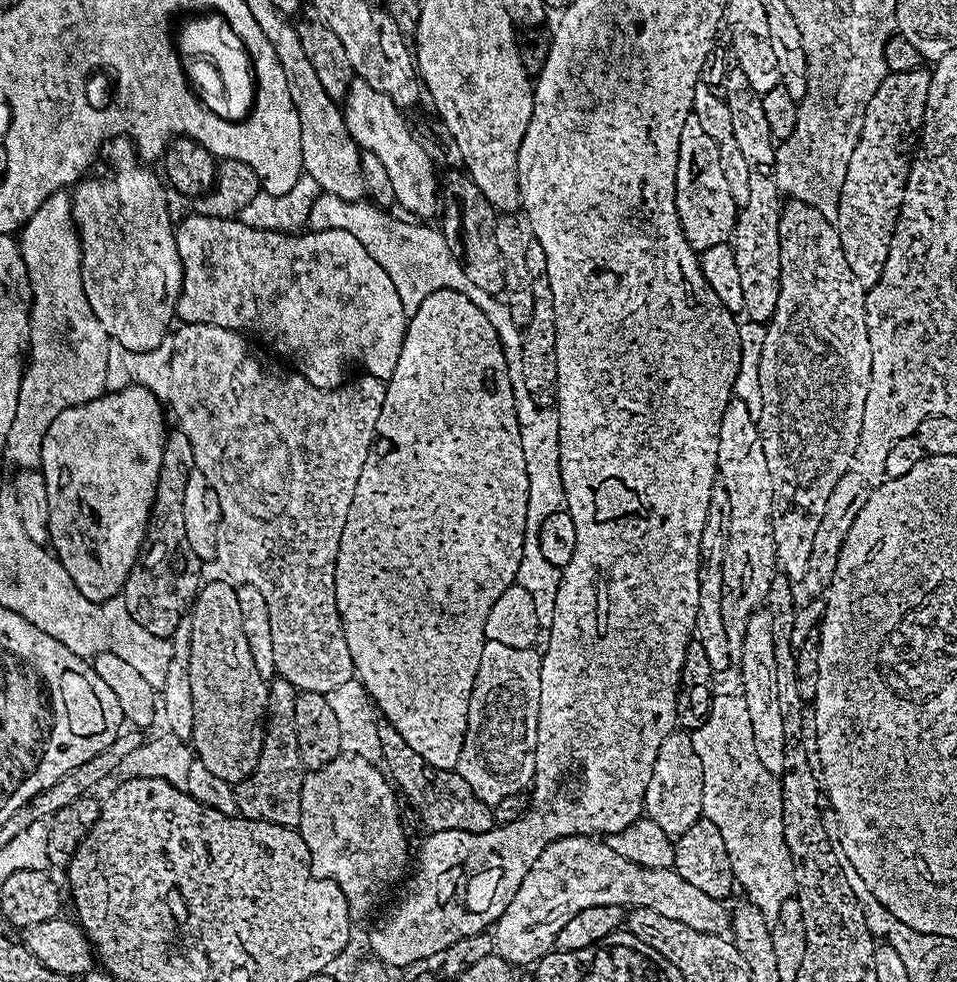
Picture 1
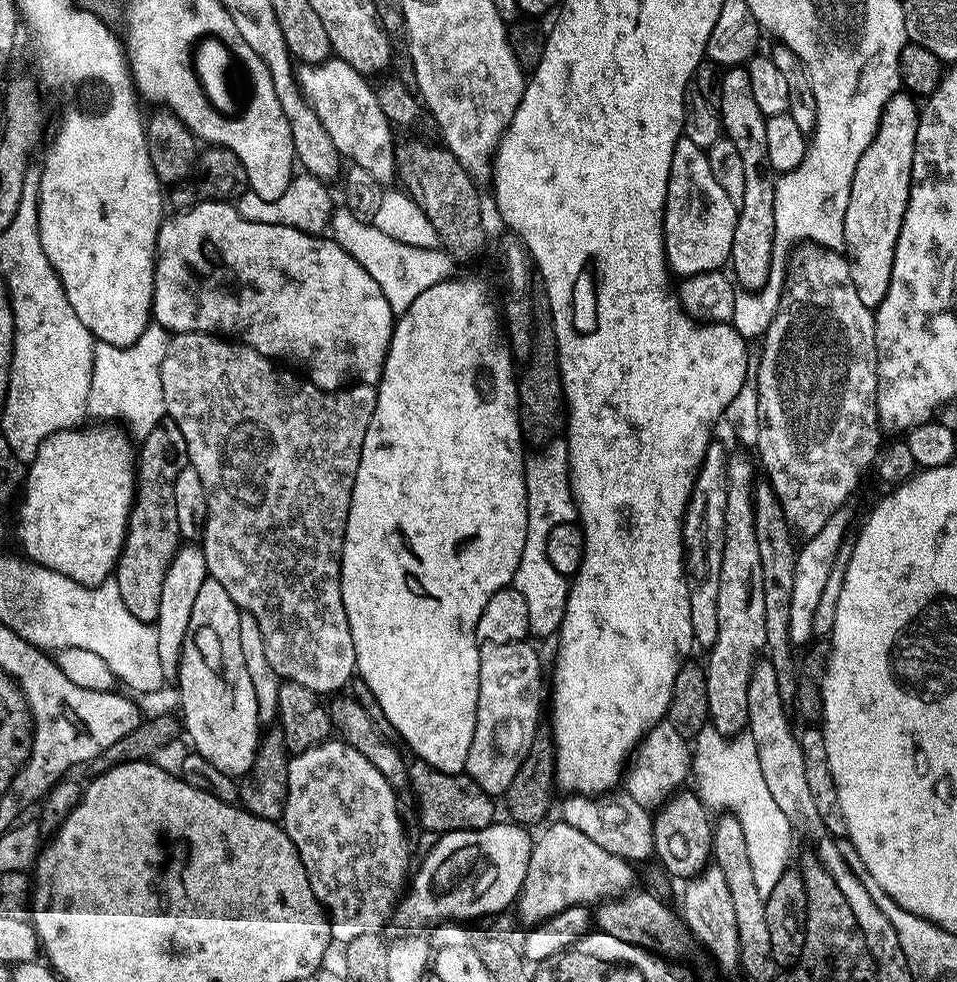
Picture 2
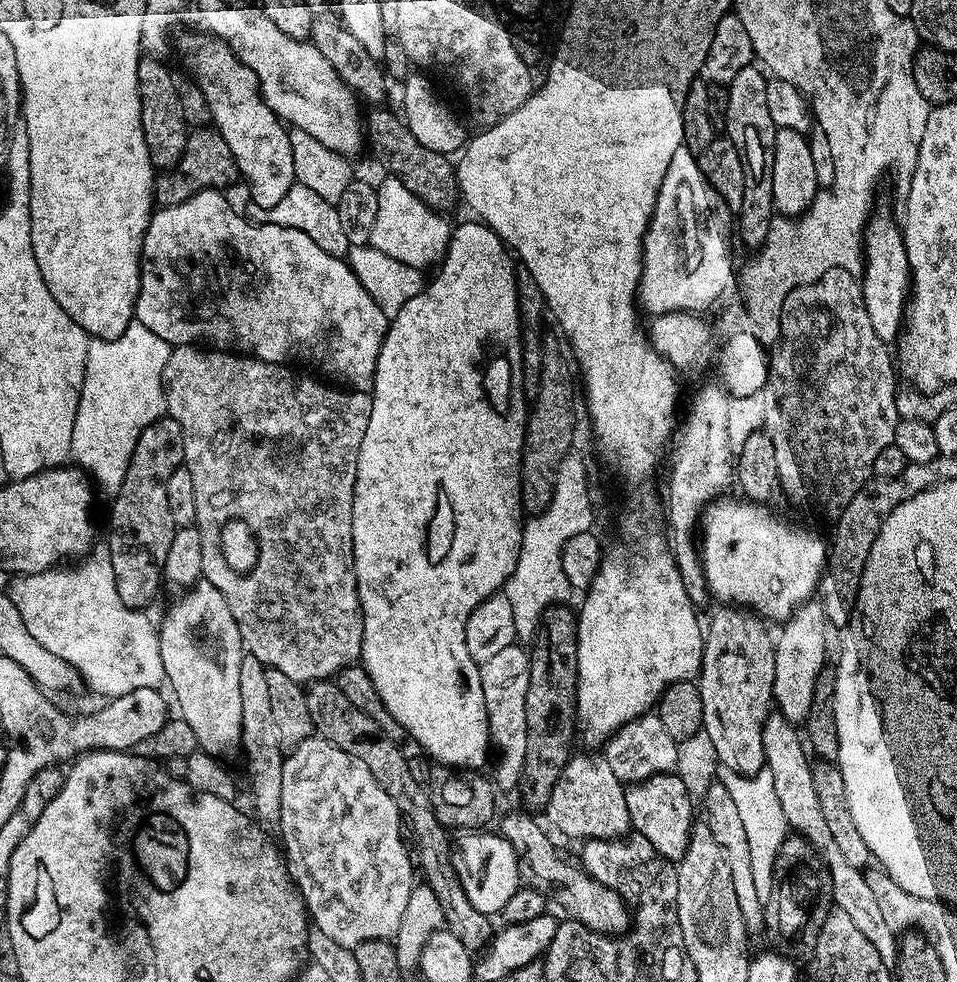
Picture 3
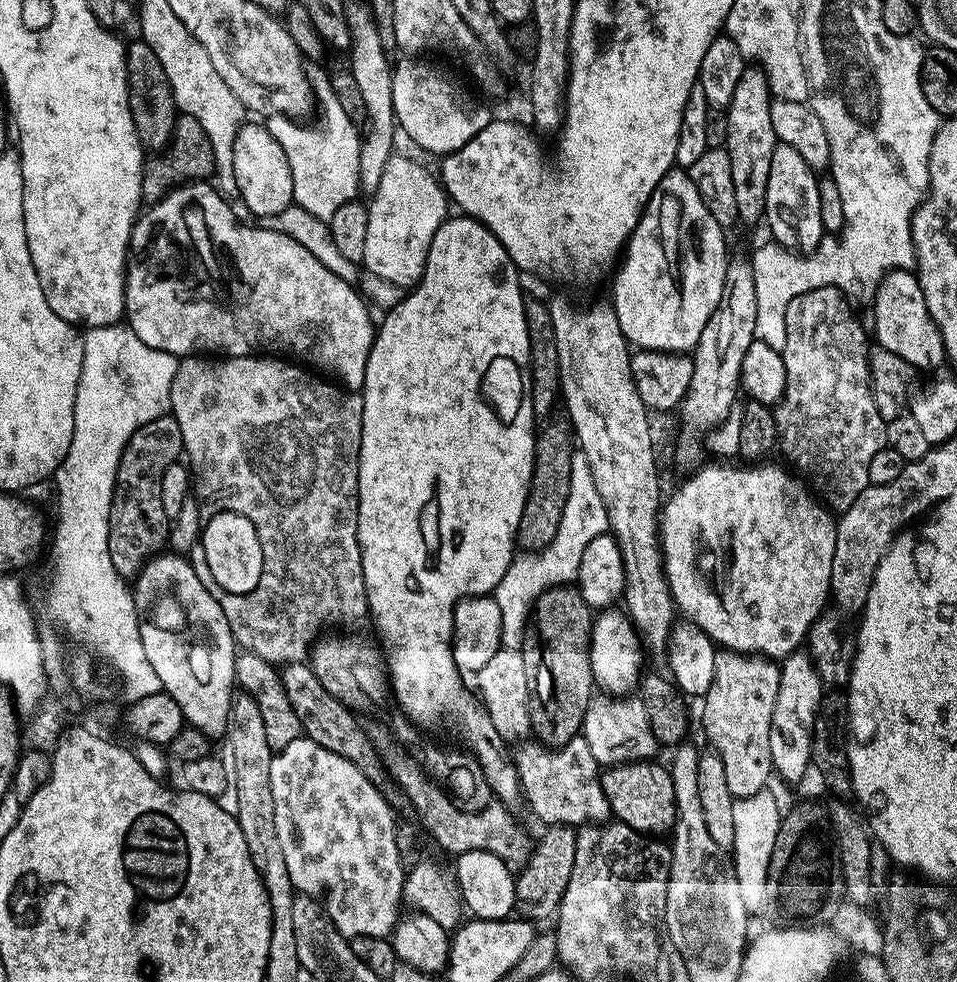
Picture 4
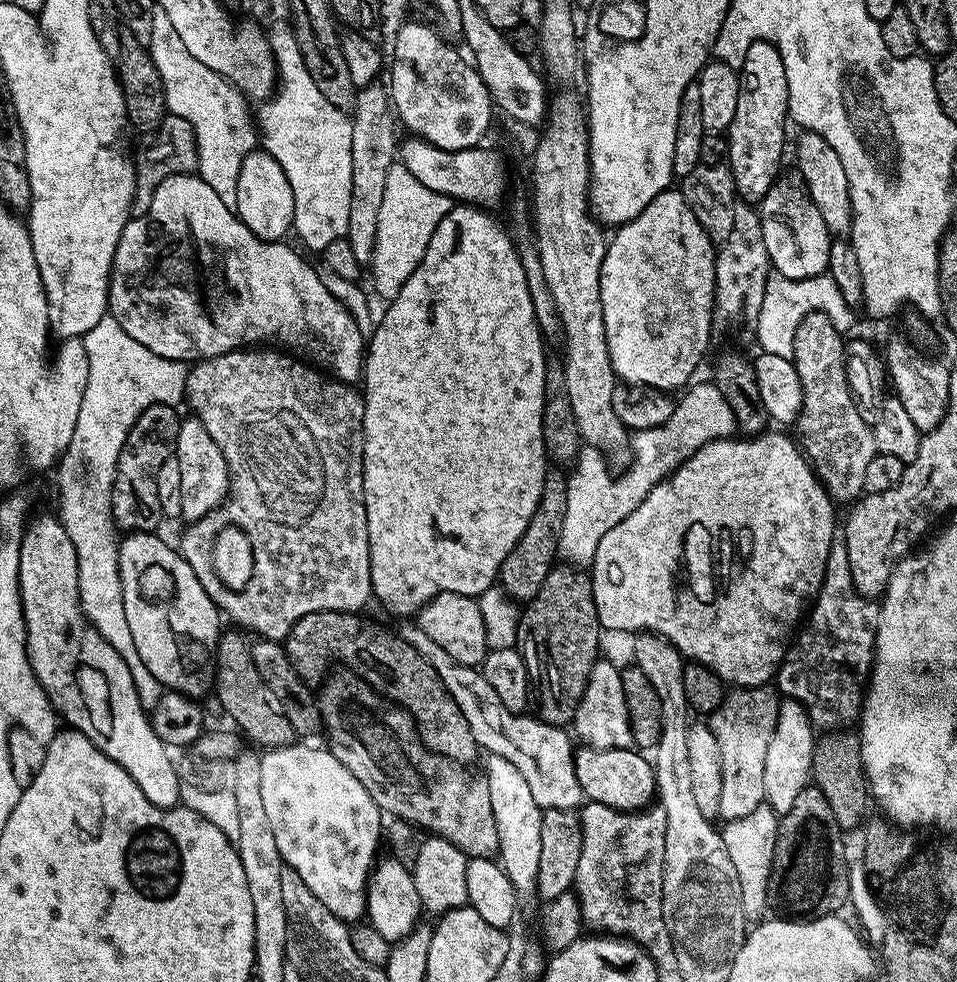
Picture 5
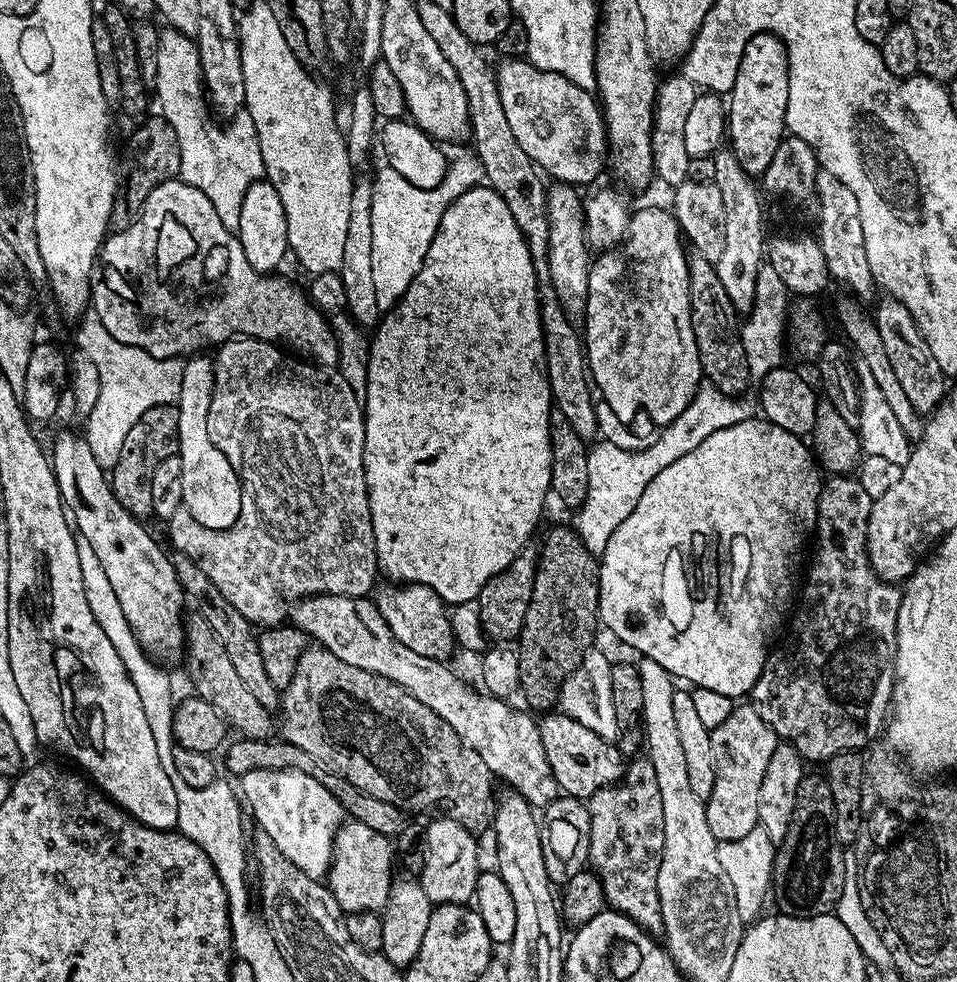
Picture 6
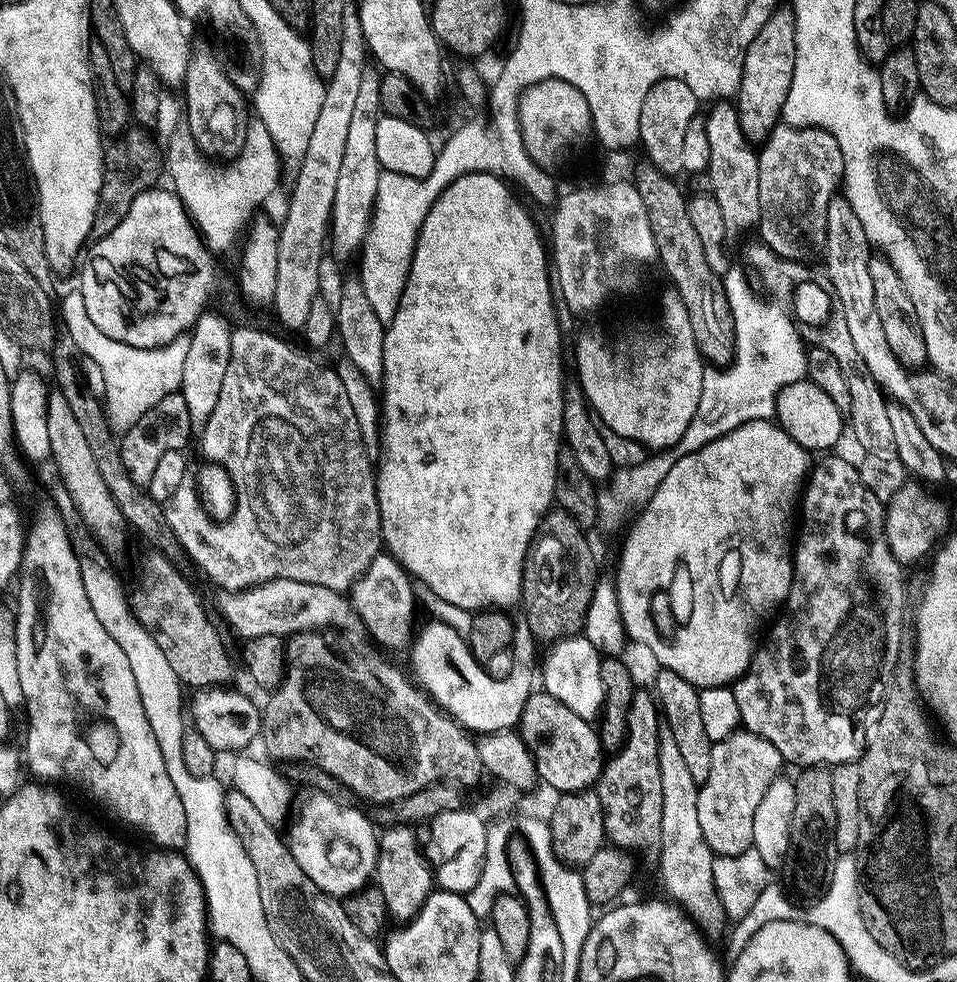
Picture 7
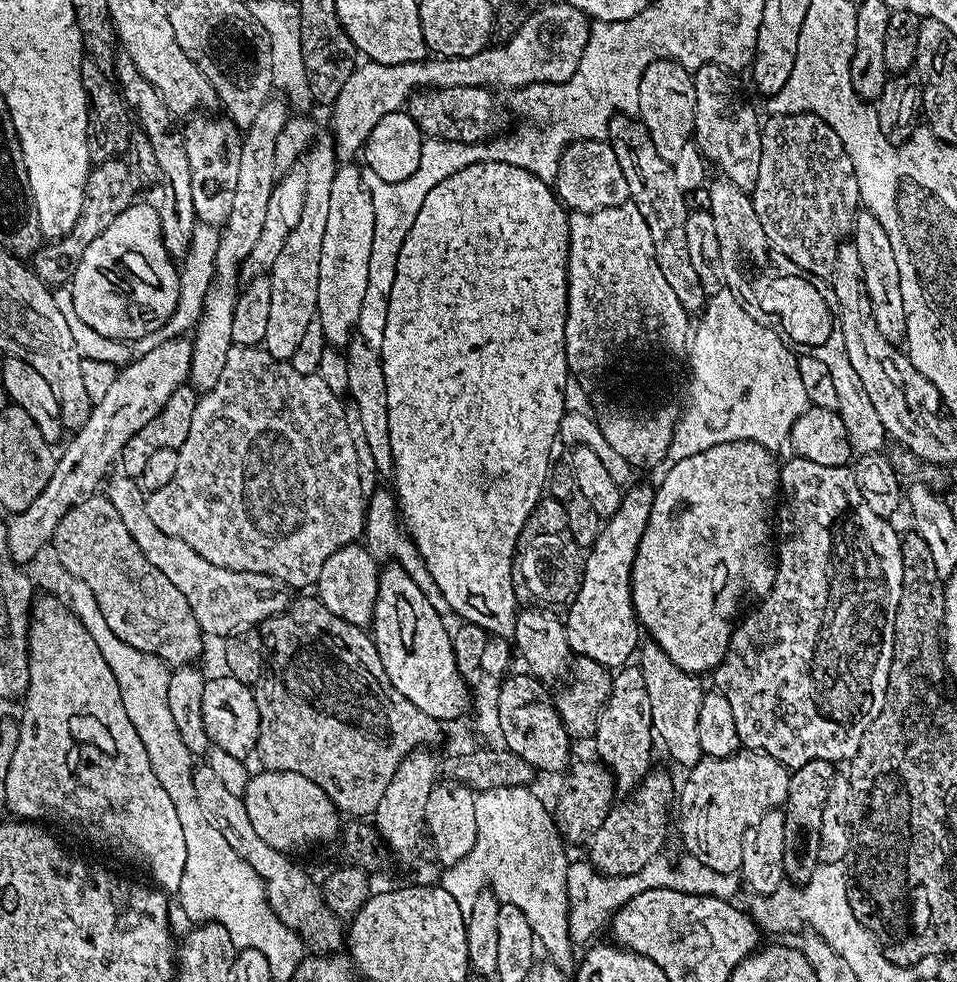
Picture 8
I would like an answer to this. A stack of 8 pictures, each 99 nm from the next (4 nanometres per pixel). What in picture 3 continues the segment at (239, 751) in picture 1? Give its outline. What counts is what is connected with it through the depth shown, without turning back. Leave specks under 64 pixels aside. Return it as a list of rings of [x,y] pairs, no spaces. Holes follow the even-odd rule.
[[[203,578],[196,581],[193,587],[181,591],[180,596],[168,608],[164,621],[159,621],[160,649],[167,687],[172,687],[176,695],[176,704],[180,707],[179,715],[194,730],[199,747],[212,756],[228,758],[228,755],[239,749],[242,738],[242,697],[239,690],[238,670],[246,654],[244,639],[240,636],[238,622],[222,598],[222,590]]]

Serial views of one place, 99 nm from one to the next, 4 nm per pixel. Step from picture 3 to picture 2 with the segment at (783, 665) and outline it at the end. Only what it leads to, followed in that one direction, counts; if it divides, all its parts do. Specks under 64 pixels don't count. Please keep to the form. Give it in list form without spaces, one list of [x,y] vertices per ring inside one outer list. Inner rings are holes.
[[[847,507],[839,508],[826,522],[826,526],[818,530],[818,534],[809,536],[803,541],[802,547],[796,553],[794,594],[790,594],[790,626],[788,627],[788,636],[792,639],[793,645],[800,646],[807,640],[813,639],[814,610],[822,599],[822,590],[830,578],[830,570],[834,570],[836,555],[845,547],[844,535],[847,534],[848,523],[852,520],[848,511]]]

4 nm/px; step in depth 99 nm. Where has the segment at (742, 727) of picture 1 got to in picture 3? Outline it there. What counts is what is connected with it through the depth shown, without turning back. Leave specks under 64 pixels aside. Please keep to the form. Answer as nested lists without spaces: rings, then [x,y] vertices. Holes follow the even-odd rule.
[[[761,770],[754,776],[742,776],[739,772],[725,771],[722,781],[738,806],[747,841],[750,842],[751,872],[754,874],[755,889],[758,890],[758,897],[766,902],[772,889],[775,855],[778,854],[782,842],[790,835],[786,814],[782,814],[778,794],[774,794],[774,778],[770,778],[766,770]]]

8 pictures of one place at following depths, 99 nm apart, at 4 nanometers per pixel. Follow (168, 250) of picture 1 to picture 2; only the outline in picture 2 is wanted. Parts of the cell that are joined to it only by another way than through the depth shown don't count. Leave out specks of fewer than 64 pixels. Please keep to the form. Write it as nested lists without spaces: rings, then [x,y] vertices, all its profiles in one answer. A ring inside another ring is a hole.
[[[125,83],[125,88],[112,88],[108,92],[108,108],[101,112],[83,112],[80,108],[72,108],[60,120],[60,129],[56,137],[48,144],[48,153],[44,156],[44,173],[38,176],[40,205],[38,206],[38,234],[42,248],[46,250],[46,258],[50,258],[50,266],[58,274],[62,286],[66,290],[66,298],[70,306],[74,306],[74,314],[78,314],[78,322],[86,326],[96,342],[125,348],[134,342],[147,328],[152,320],[152,299],[154,298],[154,276],[156,274],[156,239],[160,225],[166,219],[166,192],[162,187],[158,174],[154,174],[154,166],[150,166],[150,154],[146,142],[145,117],[140,117],[140,108],[136,105],[138,93],[135,84]]]

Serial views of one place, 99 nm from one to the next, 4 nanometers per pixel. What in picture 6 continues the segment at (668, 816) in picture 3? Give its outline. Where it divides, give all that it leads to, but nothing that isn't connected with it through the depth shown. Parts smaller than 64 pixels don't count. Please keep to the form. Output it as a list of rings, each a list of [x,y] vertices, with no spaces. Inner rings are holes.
[[[563,714],[541,719],[539,726],[542,750],[546,750],[546,762],[561,793],[587,798],[616,783],[623,776],[626,760],[613,741],[603,740],[598,734],[582,726],[582,723]]]

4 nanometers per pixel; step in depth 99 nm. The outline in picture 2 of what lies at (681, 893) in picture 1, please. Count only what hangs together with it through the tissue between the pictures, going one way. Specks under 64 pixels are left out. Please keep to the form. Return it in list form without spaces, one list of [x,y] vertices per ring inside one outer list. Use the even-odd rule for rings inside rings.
[[[563,822],[551,824],[540,837],[535,837],[526,878],[514,905],[521,925],[542,924],[568,907],[596,906],[633,891],[636,872],[629,861],[610,854],[610,850],[602,850],[598,842],[586,838],[586,834],[574,830],[574,826]]]

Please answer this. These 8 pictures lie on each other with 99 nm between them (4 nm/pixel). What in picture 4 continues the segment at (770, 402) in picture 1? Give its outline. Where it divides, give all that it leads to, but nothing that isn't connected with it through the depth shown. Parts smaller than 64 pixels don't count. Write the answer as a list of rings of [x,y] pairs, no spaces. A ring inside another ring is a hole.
[[[815,288],[806,294],[802,294],[798,298],[794,298],[794,302],[790,302],[790,306],[786,306],[786,346],[782,353],[784,357],[784,365],[786,366],[786,374],[784,375],[784,379],[786,380],[786,390],[782,394],[780,403],[775,405],[774,408],[776,413],[776,425],[778,426],[778,434],[780,435],[778,441],[779,451],[781,453],[784,451],[785,454],[788,455],[789,462],[787,461],[787,463],[791,465],[791,467],[795,469],[795,471],[799,473],[799,475],[803,477],[813,489],[815,489],[819,499],[823,501],[829,509],[835,510],[837,513],[845,512],[854,502],[854,498],[858,498],[858,494],[862,494],[862,490],[868,488],[870,462],[874,459],[874,454],[878,454],[878,450],[882,450],[886,447],[886,422],[880,417],[880,411],[878,410],[876,399],[872,393],[870,336],[866,331],[866,328],[866,333],[864,333],[864,328],[860,325],[859,318],[852,313],[851,307],[853,308],[853,305],[850,303],[849,297],[845,296],[838,288]]]

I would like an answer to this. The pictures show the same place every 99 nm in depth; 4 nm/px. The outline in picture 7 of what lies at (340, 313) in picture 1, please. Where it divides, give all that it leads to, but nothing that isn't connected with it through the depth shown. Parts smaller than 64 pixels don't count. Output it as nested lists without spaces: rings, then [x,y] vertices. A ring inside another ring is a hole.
[[[167,187],[147,188],[134,202],[126,218],[100,241],[91,245],[92,253],[80,272],[78,289],[86,312],[107,338],[128,346],[158,348],[187,333],[209,307],[216,292],[216,260],[210,254],[199,229],[193,224],[184,204]]]

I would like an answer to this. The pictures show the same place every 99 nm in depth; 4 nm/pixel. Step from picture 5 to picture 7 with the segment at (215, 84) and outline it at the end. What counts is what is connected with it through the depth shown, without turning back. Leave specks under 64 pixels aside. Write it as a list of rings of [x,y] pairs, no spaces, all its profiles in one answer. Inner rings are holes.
[[[255,118],[248,121],[244,146],[238,156],[218,170],[210,165],[213,163],[194,142],[187,127],[180,126],[173,132],[172,141],[164,148],[166,174],[170,176],[171,189],[183,202],[209,251],[230,247],[253,215],[252,210],[275,192],[282,164],[281,160],[274,160],[278,154],[269,130]]]

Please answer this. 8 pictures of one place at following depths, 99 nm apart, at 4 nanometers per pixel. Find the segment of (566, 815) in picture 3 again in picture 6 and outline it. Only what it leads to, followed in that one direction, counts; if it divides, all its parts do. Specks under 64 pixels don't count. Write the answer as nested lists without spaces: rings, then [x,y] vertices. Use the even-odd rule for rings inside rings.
[[[306,596],[303,600],[296,601],[294,607],[290,612],[290,620],[293,625],[296,625],[305,633],[308,638],[311,638],[319,647],[330,650],[330,654],[338,654],[338,658],[342,658],[342,662],[347,662],[349,666],[358,666],[358,670],[370,670],[370,674],[378,674],[382,678],[386,678],[390,682],[394,682],[398,686],[402,686],[408,693],[414,698],[418,698],[418,702],[422,702],[422,706],[430,706],[430,710],[434,710],[434,714],[438,714],[438,718],[442,718],[454,731],[458,734],[458,738],[466,746],[470,746],[470,750],[474,750],[478,754],[478,758],[482,758],[482,762],[486,762],[486,766],[491,770],[493,777],[497,781],[505,780],[509,785],[509,789],[519,792],[520,797],[523,800],[527,800],[529,804],[533,806],[545,806],[555,800],[558,796],[558,789],[556,786],[556,780],[552,776],[550,766],[546,762],[546,750],[542,750],[542,738],[540,737],[539,723],[534,719],[531,720],[527,716],[527,711],[519,712],[516,708],[511,708],[511,703],[498,700],[495,696],[489,696],[483,691],[475,692],[468,684],[463,684],[450,669],[447,668],[447,663],[435,660],[429,656],[423,656],[422,654],[414,654],[414,650],[410,650],[410,646],[402,646],[402,642],[398,642],[398,638],[394,638],[394,634],[390,630],[390,626],[386,626],[386,618],[382,618],[382,614],[377,610],[375,603],[371,599],[362,596]]]

